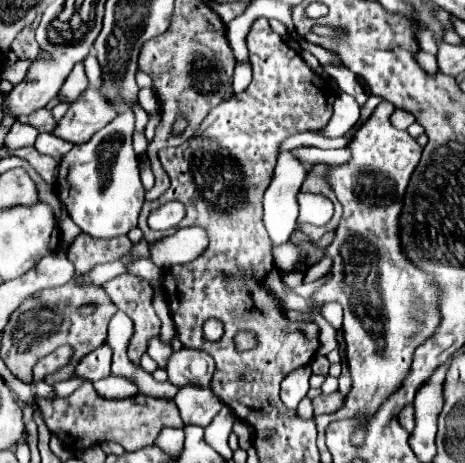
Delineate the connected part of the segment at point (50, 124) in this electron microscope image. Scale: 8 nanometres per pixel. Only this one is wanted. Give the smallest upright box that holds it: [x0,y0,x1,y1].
[20,108,56,132]

